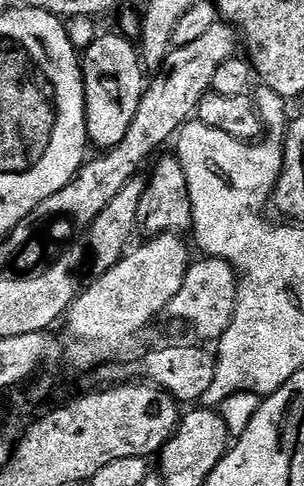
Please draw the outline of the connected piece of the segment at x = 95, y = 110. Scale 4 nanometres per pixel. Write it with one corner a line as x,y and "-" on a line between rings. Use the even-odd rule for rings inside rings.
122,34
115,35
98,37
82,52
88,138
100,150
114,149
125,138
146,87
146,72
137,45

